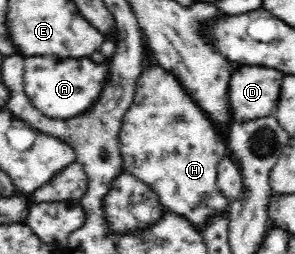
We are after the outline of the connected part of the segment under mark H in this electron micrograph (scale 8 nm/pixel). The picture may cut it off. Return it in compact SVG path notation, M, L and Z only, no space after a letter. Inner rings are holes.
M150 66L138 78L134 99L122 119L119 150L124 171L147 183L166 211L186 217L201 231L209 217L229 210L229 199L222 196L217 186L218 164L229 154L226 138L216 131L216 125L189 96L178 78L163 67Z

